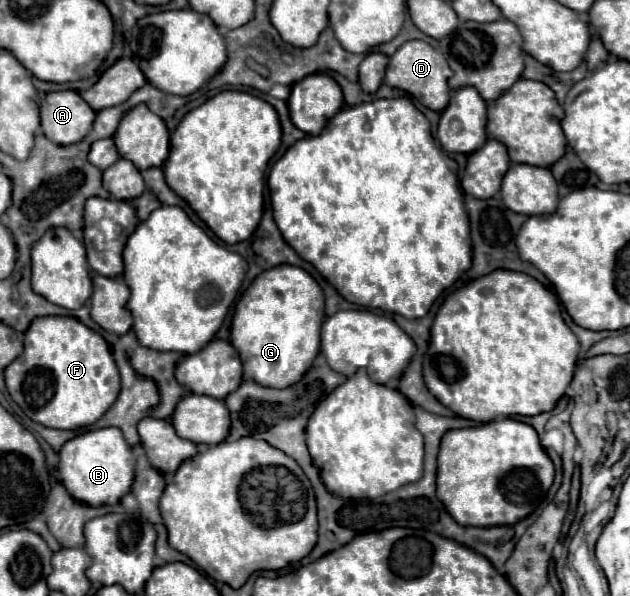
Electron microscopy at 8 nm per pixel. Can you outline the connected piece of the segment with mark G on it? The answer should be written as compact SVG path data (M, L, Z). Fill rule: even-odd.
M277 265L263 271L239 299L231 321L231 343L239 351L245 379L275 389L285 389L301 381L319 353L323 319L323 291L305 269Z

